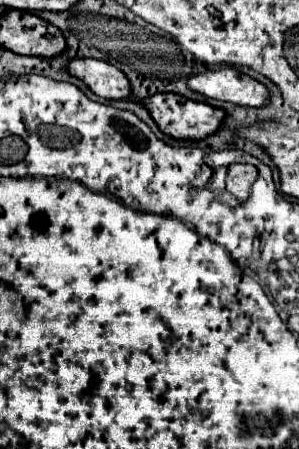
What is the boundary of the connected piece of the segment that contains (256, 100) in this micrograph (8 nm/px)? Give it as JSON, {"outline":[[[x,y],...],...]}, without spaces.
{"outline":[[[223,68],[223,70],[207,70],[203,74],[195,74],[189,78],[189,88],[201,92],[207,98],[215,98],[215,100],[223,100],[223,102],[233,102],[233,104],[241,104],[241,106],[265,106],[269,104],[269,90],[265,84],[257,82],[255,78],[241,74],[233,68]]]}

